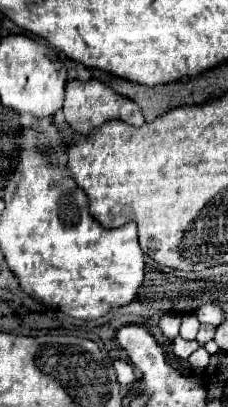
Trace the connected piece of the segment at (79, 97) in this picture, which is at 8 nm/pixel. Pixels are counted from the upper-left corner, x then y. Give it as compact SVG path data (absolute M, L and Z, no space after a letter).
M89 79L89 81L69 81L65 87L65 105L63 105L63 113L67 123L71 125L73 131L77 133L89 133L91 129L95 129L97 125L103 125L111 119L121 119L133 127L141 127L145 123L139 107L131 101L131 99L123 99L119 97L115 91L111 91L109 85L97 81L97 79Z

